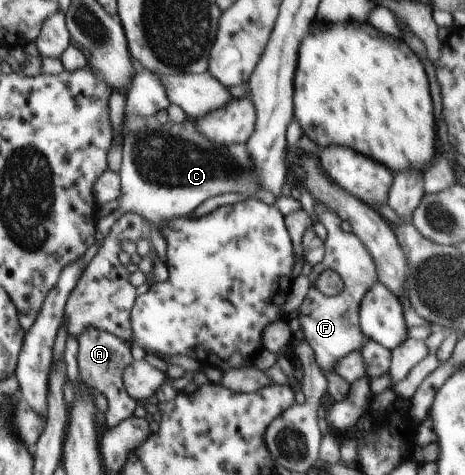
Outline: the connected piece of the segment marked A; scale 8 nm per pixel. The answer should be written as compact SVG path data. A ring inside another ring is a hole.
M87 328L83 334L76 337L79 342L79 377L92 390L97 390L107 398L107 412L105 412L106 428L115 428L123 420L133 415L138 404L125 390L123 384L123 370L131 364L132 358L130 343L125 343L105 330Z

